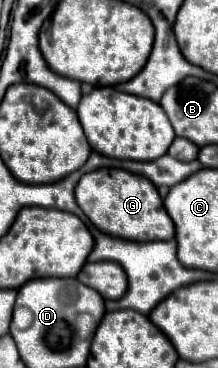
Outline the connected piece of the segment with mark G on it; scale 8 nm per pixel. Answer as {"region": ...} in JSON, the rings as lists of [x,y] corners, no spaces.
{"region":[[[124,169],[90,171],[76,185],[76,201],[88,219],[106,235],[116,235],[130,241],[174,239],[174,223],[170,221],[156,187],[142,175]]]}

